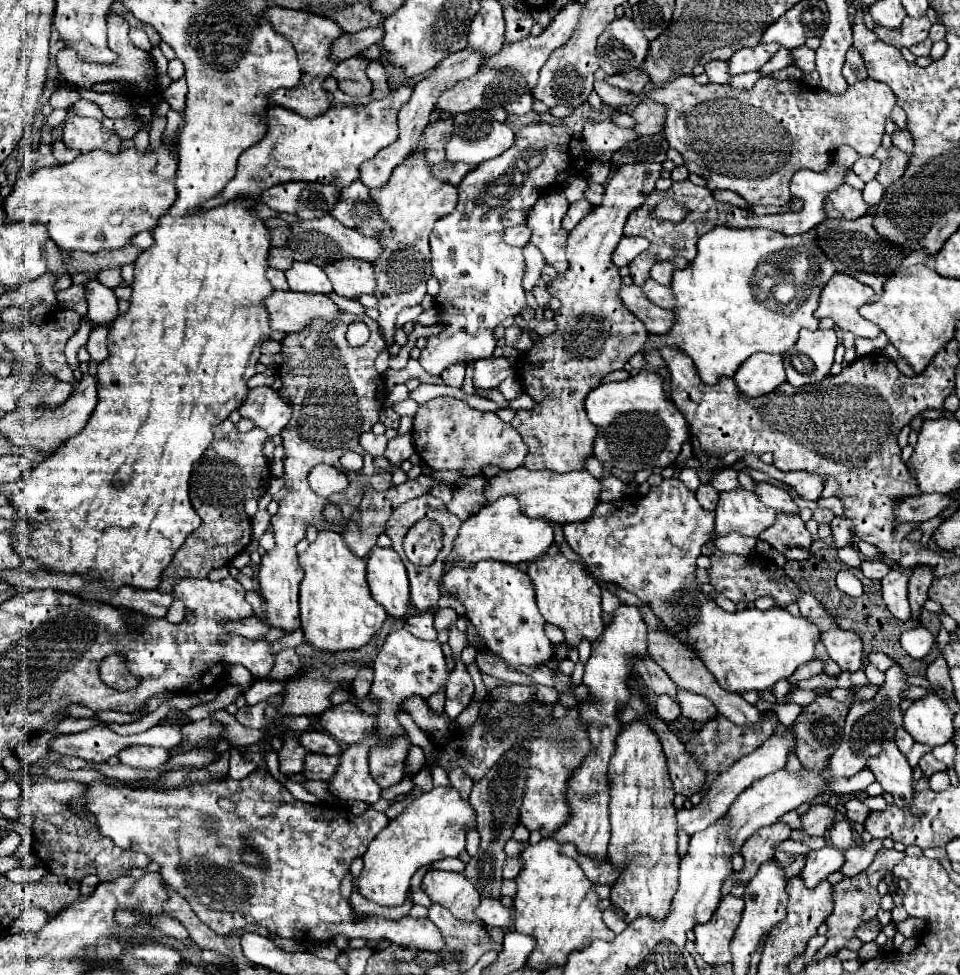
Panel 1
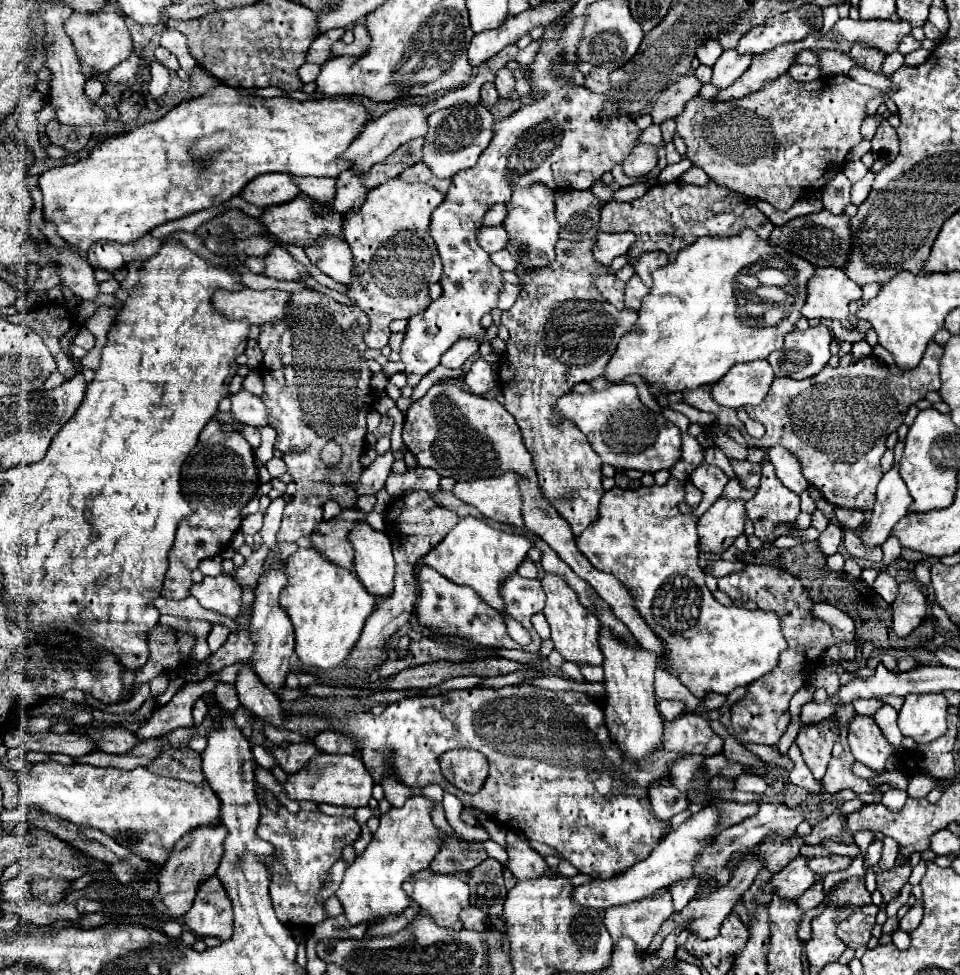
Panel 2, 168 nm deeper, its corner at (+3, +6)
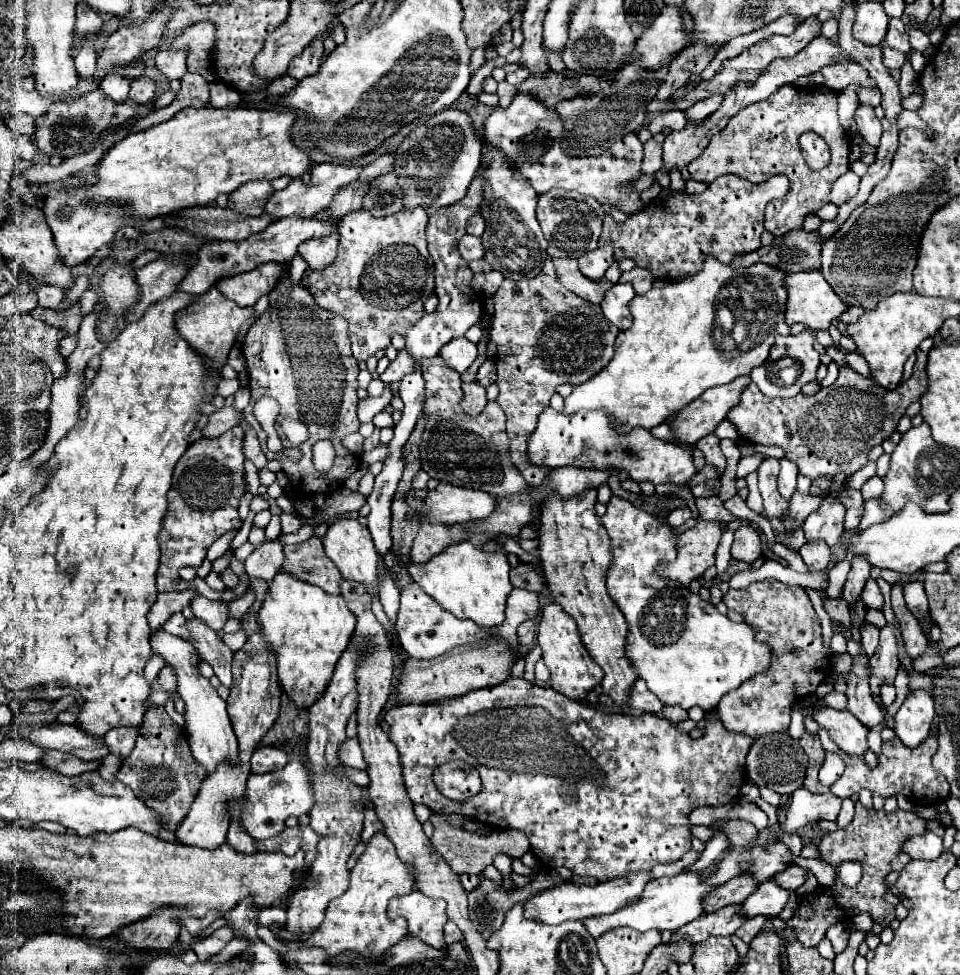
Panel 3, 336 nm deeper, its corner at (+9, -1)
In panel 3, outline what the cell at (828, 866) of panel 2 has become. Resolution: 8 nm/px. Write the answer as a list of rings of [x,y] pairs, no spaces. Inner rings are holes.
[[[792,865],[792,867],[788,867],[786,871],[774,875],[774,879],[776,879],[778,885],[782,885],[784,889],[796,891],[796,889],[806,881],[806,869],[800,867],[800,865]]]

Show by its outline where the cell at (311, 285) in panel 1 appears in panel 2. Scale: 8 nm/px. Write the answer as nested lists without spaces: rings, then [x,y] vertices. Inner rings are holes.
[[[282,246],[272,248],[266,258],[266,268],[264,268],[264,276],[268,278],[276,278],[276,280],[298,280],[306,274],[306,268],[302,264],[298,264]]]

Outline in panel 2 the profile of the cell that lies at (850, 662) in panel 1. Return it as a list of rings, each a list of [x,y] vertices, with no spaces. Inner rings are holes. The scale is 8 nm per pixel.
[[[746,566],[744,572],[740,574],[730,574],[718,580],[718,588],[726,592],[732,600],[752,600],[758,604],[760,610],[770,610],[776,612],[782,620],[782,634],[786,636],[788,650],[782,652],[778,668],[762,676],[760,680],[748,684],[748,692],[744,698],[740,698],[732,706],[732,728],[734,736],[744,742],[756,742],[756,744],[766,744],[772,746],[780,740],[780,736],[786,732],[790,724],[790,714],[788,714],[788,702],[790,698],[804,686],[804,678],[808,676],[806,672],[816,666],[816,662],[822,660],[824,650],[832,644],[836,644],[840,649],[841,658],[844,660],[853,659],[856,655],[856,648],[852,641],[841,642],[832,636],[832,630],[826,622],[814,618],[810,614],[812,600],[802,586],[802,582],[792,576],[790,572],[774,566]]]

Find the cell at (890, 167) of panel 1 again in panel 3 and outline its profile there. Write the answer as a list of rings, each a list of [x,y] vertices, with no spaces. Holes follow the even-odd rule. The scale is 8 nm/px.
[[[860,105],[856,111],[856,123],[858,123],[858,133],[864,137],[864,141],[876,149],[878,139],[882,137],[882,125],[880,119],[874,115],[874,109]]]

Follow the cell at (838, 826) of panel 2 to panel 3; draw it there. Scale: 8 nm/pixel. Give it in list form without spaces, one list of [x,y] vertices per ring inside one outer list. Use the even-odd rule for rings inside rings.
[[[782,841],[762,847],[762,849],[756,847],[752,855],[754,855],[754,865],[748,871],[752,871],[758,881],[772,879],[778,871],[784,871],[788,865],[792,865],[794,857],[796,857],[790,851],[790,847]]]

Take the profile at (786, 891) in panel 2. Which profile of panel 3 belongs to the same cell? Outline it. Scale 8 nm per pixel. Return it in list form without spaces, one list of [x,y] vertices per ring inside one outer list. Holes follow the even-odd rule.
[[[774,879],[760,883],[760,887],[744,901],[742,913],[746,917],[756,917],[756,915],[768,915],[776,917],[784,909],[784,905],[790,899],[790,891],[778,887]]]

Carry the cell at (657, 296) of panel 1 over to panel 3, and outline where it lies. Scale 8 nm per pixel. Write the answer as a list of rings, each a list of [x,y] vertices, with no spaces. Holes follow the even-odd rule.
[[[618,283],[606,291],[606,297],[602,301],[602,313],[618,329],[628,329],[632,325],[632,315],[630,315],[628,303],[634,299],[634,295],[636,293],[630,287],[630,283],[624,283],[624,285]]]

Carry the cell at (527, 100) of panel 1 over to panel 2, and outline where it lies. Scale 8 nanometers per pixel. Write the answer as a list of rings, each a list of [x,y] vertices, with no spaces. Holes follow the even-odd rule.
[[[502,68],[502,70],[498,72],[494,84],[496,84],[496,88],[498,88],[500,98],[504,98],[508,92],[514,90],[514,76],[512,76],[512,72],[510,72],[508,68]]]

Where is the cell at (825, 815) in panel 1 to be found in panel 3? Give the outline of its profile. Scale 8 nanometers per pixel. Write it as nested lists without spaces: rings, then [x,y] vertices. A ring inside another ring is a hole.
[[[746,873],[738,879],[732,879],[730,883],[724,883],[722,887],[718,887],[718,891],[712,891],[706,899],[704,899],[704,909],[706,913],[714,913],[726,905],[732,903],[744,903],[746,897],[750,893],[754,893],[754,889],[758,889],[758,879],[752,873]]]

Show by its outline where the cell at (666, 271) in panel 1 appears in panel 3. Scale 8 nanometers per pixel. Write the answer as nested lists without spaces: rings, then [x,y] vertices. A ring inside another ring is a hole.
[[[634,267],[632,271],[622,273],[620,283],[630,283],[630,285],[634,287],[636,295],[642,295],[642,293],[646,293],[646,291],[652,289],[654,279],[656,279],[656,277],[650,275],[650,271],[646,271],[646,269],[642,269],[642,267]]]

